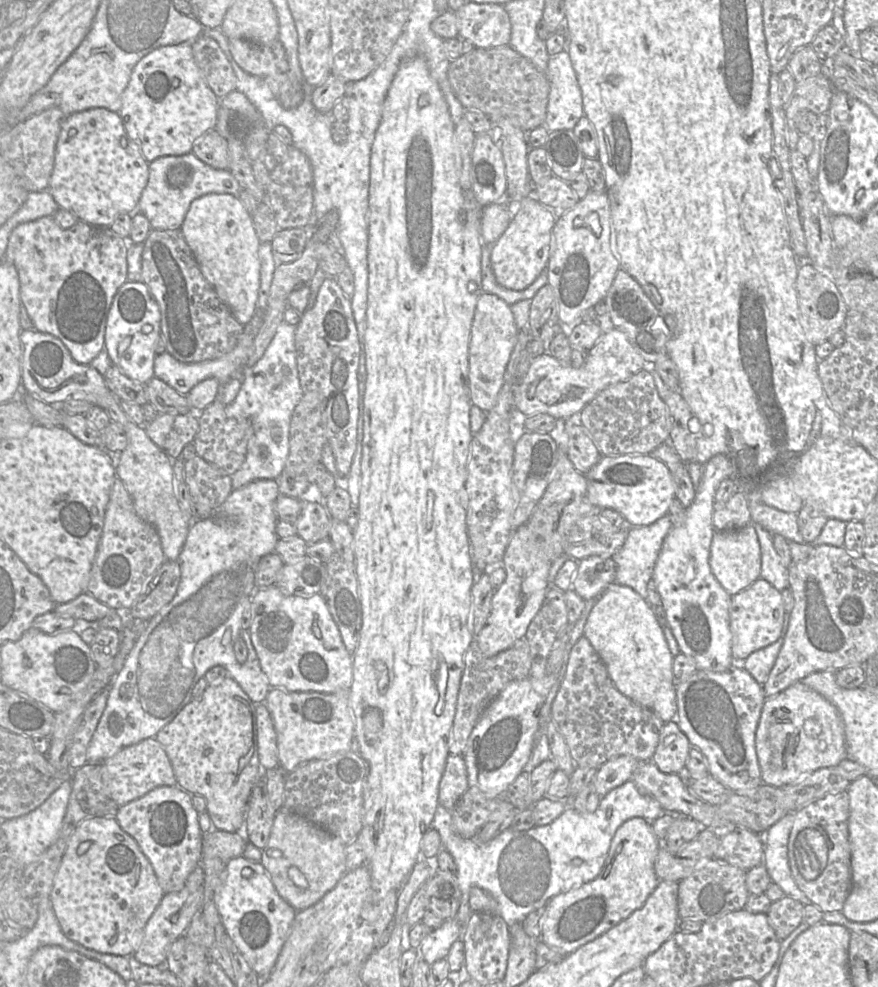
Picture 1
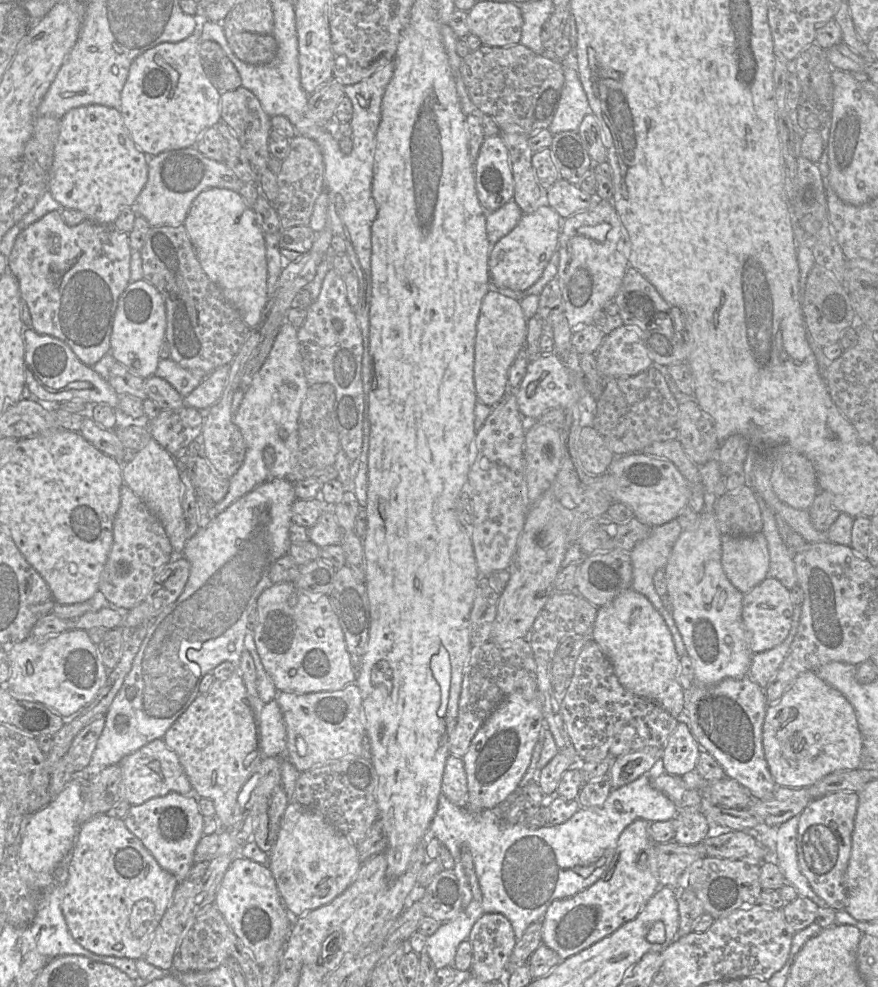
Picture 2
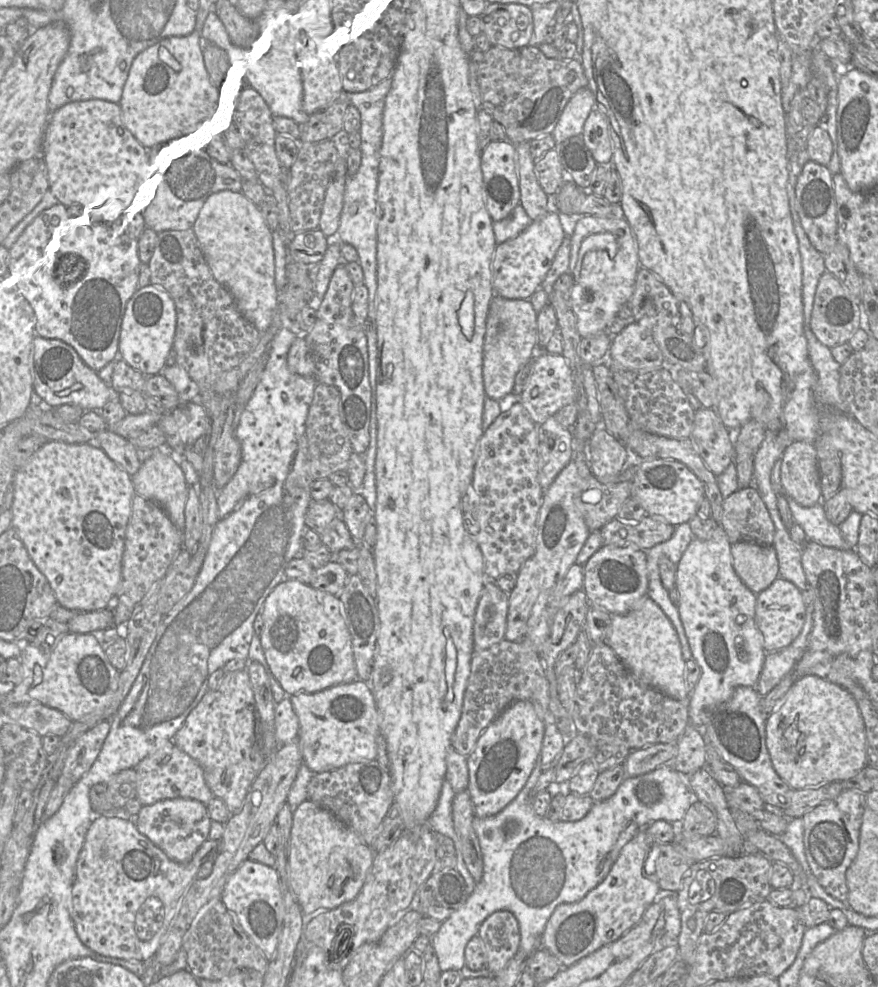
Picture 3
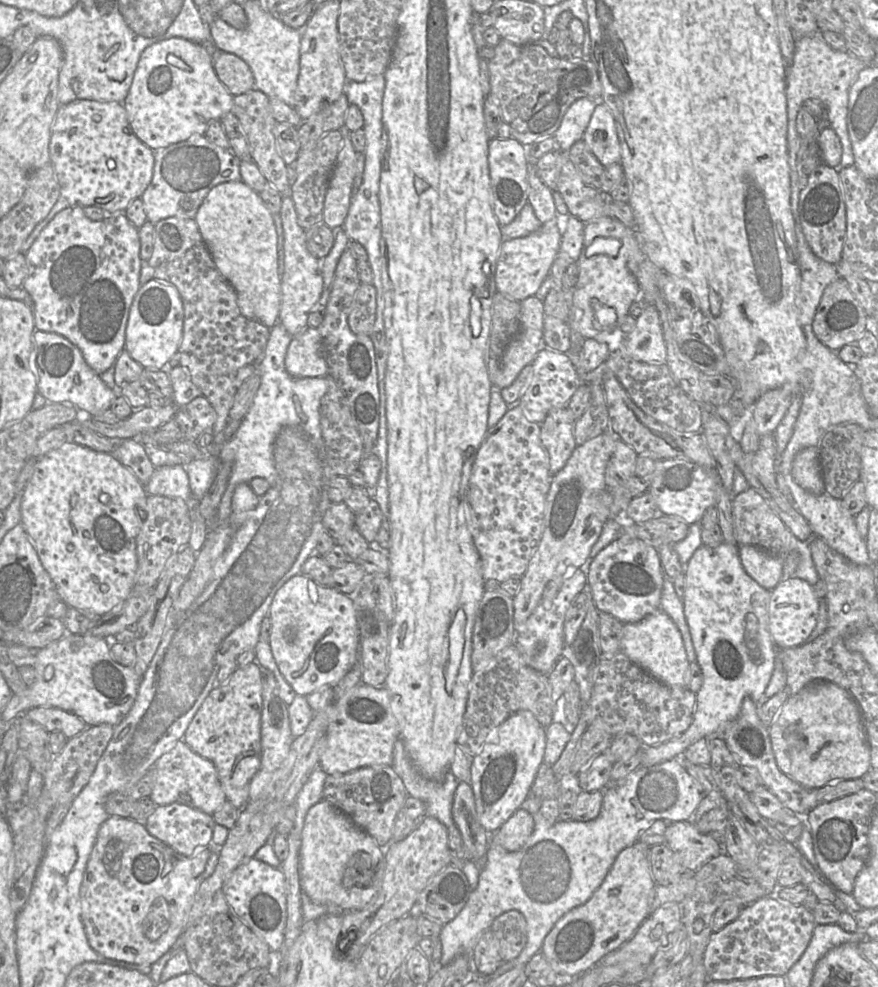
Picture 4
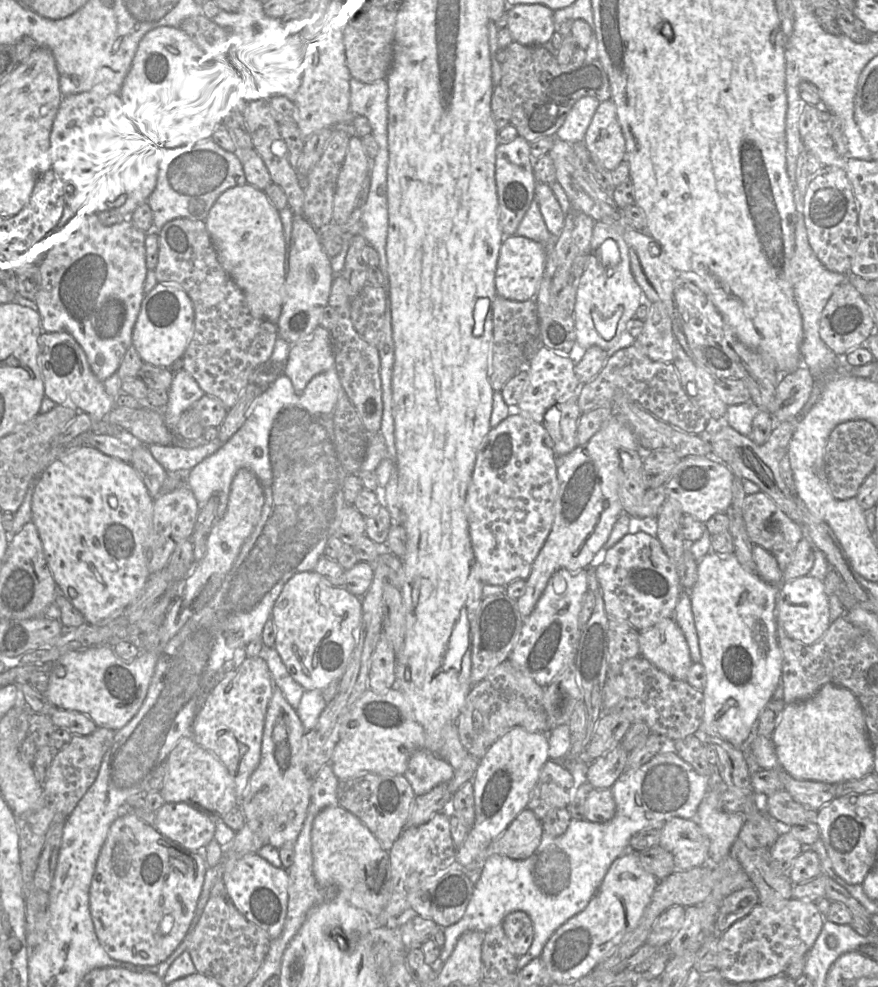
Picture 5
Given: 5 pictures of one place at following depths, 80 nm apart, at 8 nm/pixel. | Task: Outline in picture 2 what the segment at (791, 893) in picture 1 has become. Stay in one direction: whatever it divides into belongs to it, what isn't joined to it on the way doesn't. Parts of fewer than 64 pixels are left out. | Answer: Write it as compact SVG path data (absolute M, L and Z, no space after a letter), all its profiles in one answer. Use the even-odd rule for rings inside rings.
M794 816L778 825L771 833L757 834L757 838L763 845L767 845L768 859L772 859L780 867L787 884L795 888L798 896L809 898L818 907L829 907L812 890L807 878L800 870L797 857L798 824L799 816Z

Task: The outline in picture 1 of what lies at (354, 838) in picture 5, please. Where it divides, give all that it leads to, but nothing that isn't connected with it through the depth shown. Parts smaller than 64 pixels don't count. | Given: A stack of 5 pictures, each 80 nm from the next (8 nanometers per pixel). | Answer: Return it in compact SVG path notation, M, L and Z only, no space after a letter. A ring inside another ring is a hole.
M281 809L276 813L260 863L278 894L296 911L317 903L347 872L345 844L301 815Z

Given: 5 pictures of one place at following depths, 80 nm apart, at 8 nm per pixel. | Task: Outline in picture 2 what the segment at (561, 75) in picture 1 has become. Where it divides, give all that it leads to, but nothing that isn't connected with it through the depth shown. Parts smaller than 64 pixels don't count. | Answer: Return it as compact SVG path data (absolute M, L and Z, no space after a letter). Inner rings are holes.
M570 10L566 24L571 28L572 54L565 59L560 59L564 71L564 86L555 116L548 127L551 134L565 131L578 131L582 120L591 112L587 95L584 91L578 74L576 52L576 23Z

